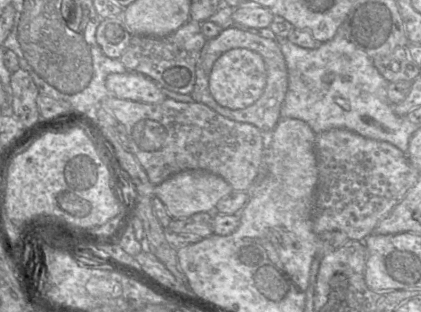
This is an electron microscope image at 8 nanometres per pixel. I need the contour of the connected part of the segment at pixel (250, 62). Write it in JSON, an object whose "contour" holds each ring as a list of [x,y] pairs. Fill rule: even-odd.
{"contour":[[[234,48],[215,61],[209,74],[209,91],[219,105],[231,110],[244,109],[260,98],[266,79],[266,66],[260,54],[250,49]]]}

